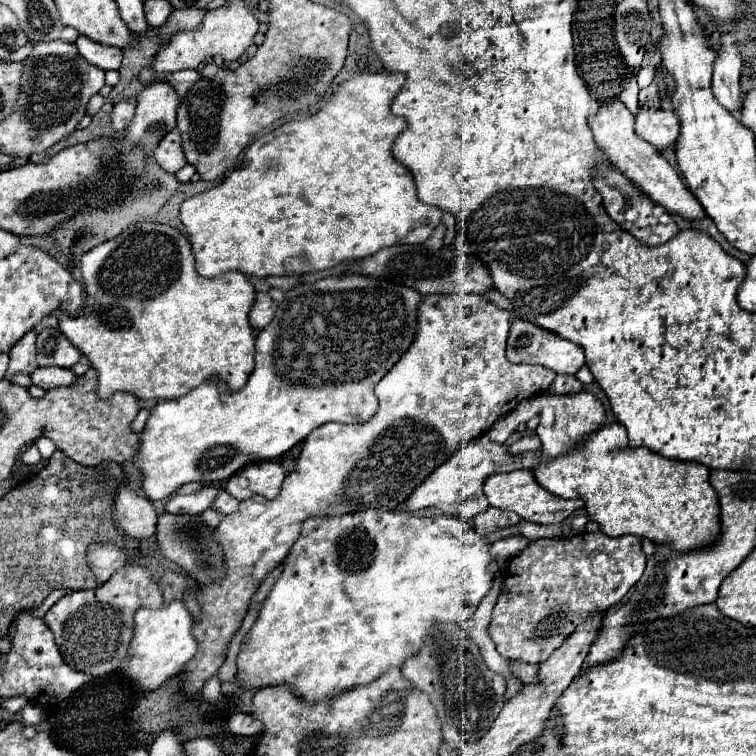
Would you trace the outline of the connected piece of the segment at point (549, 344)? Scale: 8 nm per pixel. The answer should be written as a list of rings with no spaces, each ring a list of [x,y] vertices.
[[[513,320],[507,338],[507,358],[521,364],[541,364],[555,370],[557,374],[575,374],[579,368],[585,366],[585,352],[581,346],[563,340],[561,336],[547,332],[545,328],[539,328],[527,320]]]

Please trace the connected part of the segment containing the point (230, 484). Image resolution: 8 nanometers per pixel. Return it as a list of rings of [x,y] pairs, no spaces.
[[[263,460],[255,462],[251,466],[245,466],[237,474],[233,474],[225,482],[227,494],[231,494],[237,500],[247,500],[253,494],[261,494],[265,498],[275,498],[281,490],[281,484],[285,480],[285,470],[275,460]]]

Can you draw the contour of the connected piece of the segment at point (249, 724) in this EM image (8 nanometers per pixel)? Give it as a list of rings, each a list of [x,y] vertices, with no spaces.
[[[233,712],[227,720],[227,728],[239,736],[259,736],[263,732],[263,724],[253,714],[245,712]]]

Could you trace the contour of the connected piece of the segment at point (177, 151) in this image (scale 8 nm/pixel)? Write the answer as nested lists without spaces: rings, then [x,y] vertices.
[[[177,128],[169,130],[161,138],[161,142],[157,144],[157,148],[153,150],[153,158],[155,158],[155,162],[163,170],[173,172],[173,174],[187,164],[187,158],[185,158],[183,148],[181,148],[181,136],[179,136],[179,130]]]

